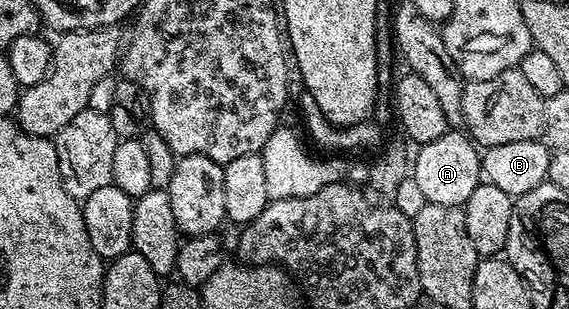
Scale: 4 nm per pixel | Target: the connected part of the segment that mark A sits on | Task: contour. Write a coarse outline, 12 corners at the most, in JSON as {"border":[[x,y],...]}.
{"border":[[463,131],[418,146],[413,184],[426,203],[466,205],[481,153]]}

